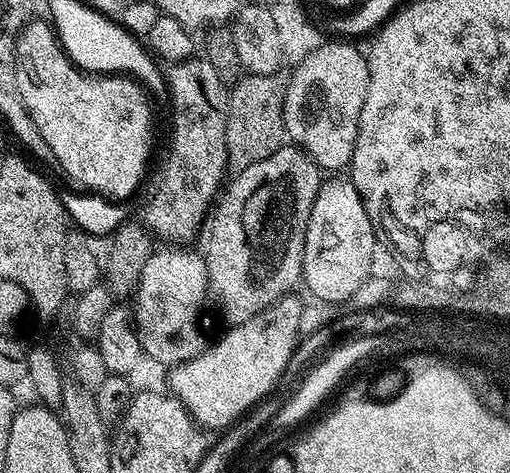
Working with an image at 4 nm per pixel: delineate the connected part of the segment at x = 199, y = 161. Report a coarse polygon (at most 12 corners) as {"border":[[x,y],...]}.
{"border":[[170,66],[171,154],[145,225],[183,247],[229,173],[229,89]]}

